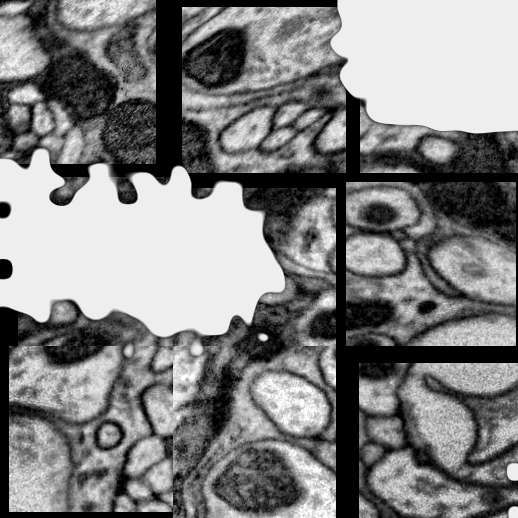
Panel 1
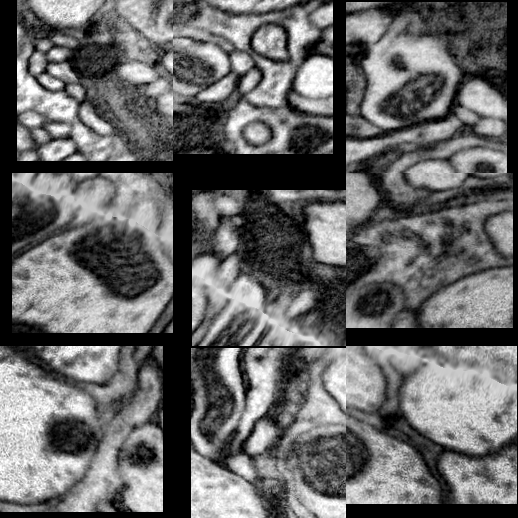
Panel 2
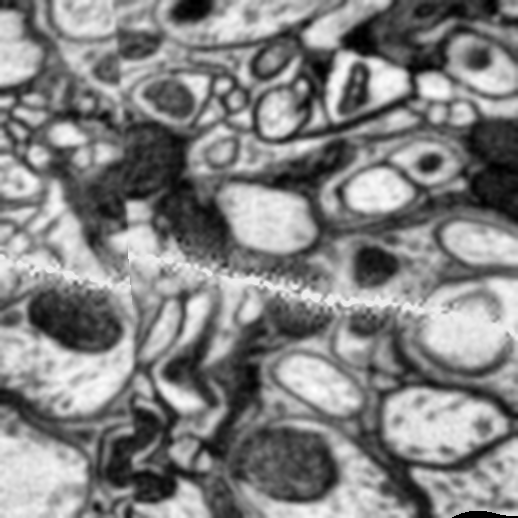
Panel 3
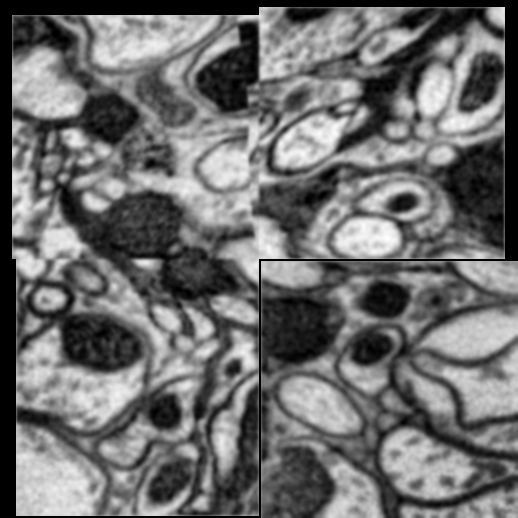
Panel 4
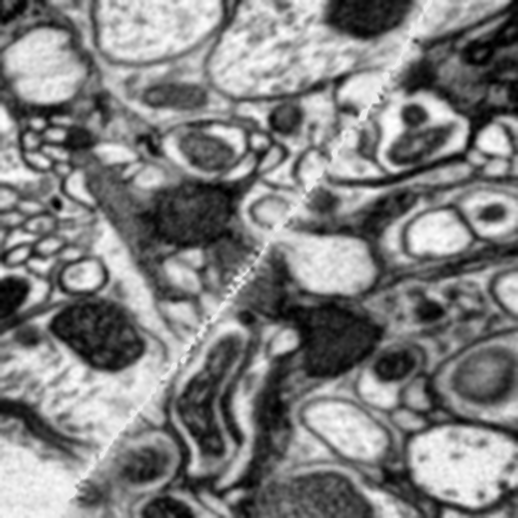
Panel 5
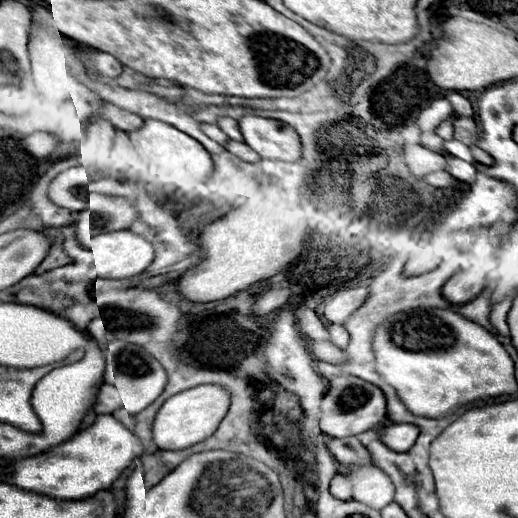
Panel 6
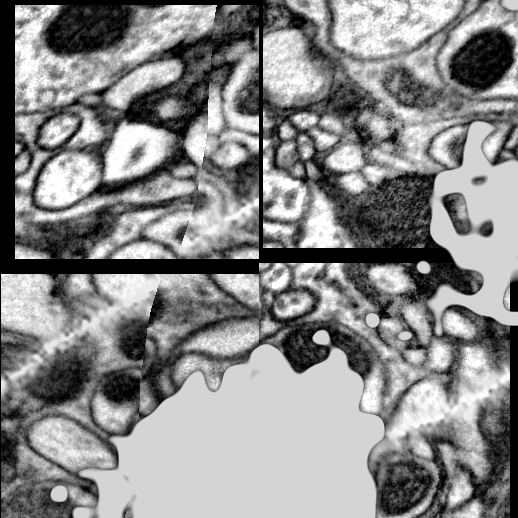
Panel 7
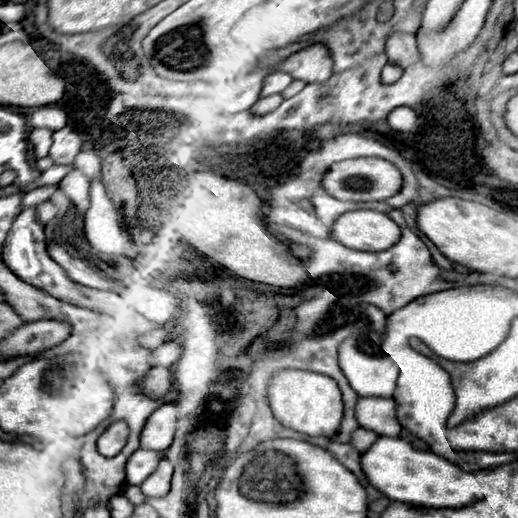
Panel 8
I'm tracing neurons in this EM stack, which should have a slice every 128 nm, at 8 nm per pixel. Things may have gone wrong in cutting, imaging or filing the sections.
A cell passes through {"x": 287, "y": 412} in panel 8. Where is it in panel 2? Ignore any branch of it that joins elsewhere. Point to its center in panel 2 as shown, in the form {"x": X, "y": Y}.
{"x": 346, "y": 376}

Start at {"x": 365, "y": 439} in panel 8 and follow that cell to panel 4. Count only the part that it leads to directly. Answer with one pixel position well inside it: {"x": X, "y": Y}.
{"x": 387, "y": 421}

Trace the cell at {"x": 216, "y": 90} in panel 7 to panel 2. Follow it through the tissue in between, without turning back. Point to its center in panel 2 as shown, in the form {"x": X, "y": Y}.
{"x": 478, "y": 95}

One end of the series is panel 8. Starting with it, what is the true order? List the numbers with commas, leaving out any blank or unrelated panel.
8, 1, 6, 4, 7, 3, 5, 2

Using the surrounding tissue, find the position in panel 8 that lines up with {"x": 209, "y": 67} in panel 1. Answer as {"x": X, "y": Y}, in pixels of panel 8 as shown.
{"x": 186, "y": 56}

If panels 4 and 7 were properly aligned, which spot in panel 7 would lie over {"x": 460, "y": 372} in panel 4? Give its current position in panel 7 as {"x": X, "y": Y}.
{"x": 210, "y": 376}

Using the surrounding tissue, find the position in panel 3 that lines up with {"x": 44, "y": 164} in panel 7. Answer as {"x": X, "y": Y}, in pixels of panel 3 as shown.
{"x": 260, "y": 94}

